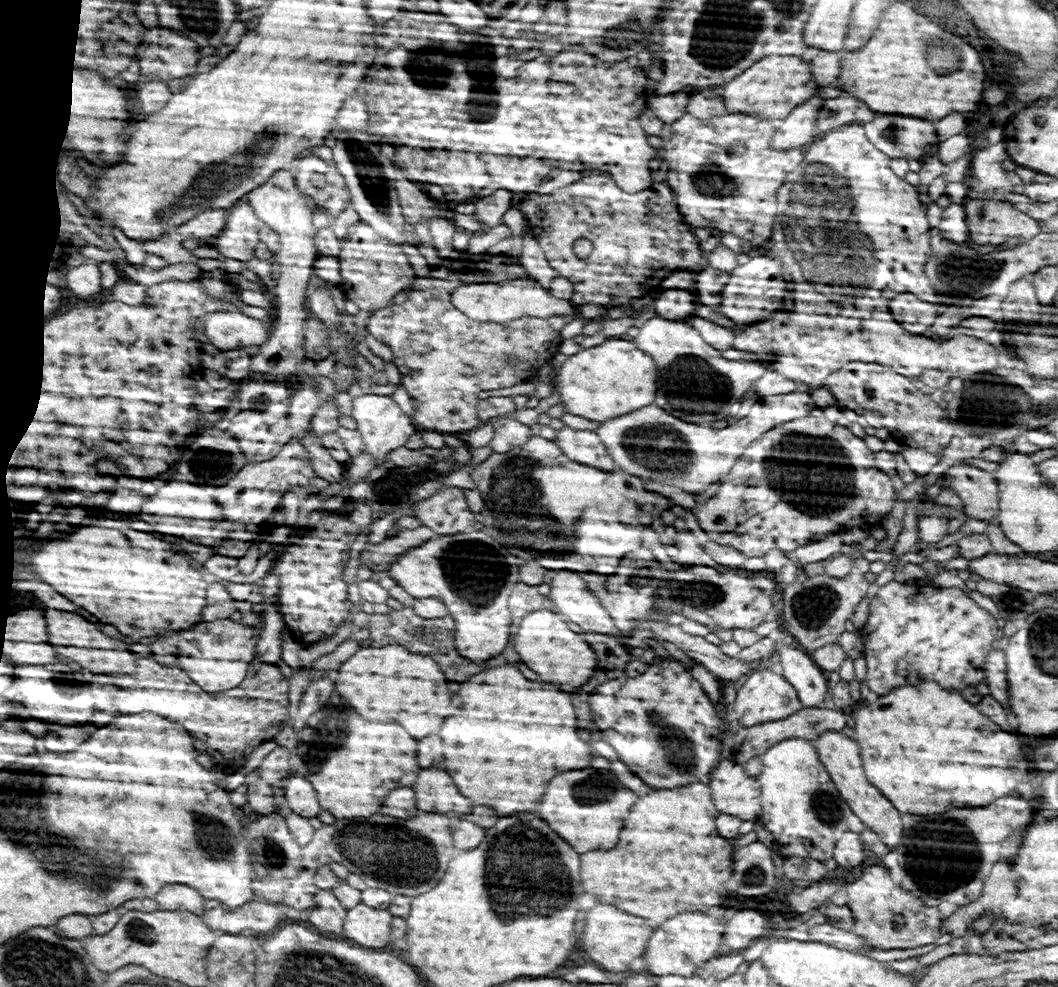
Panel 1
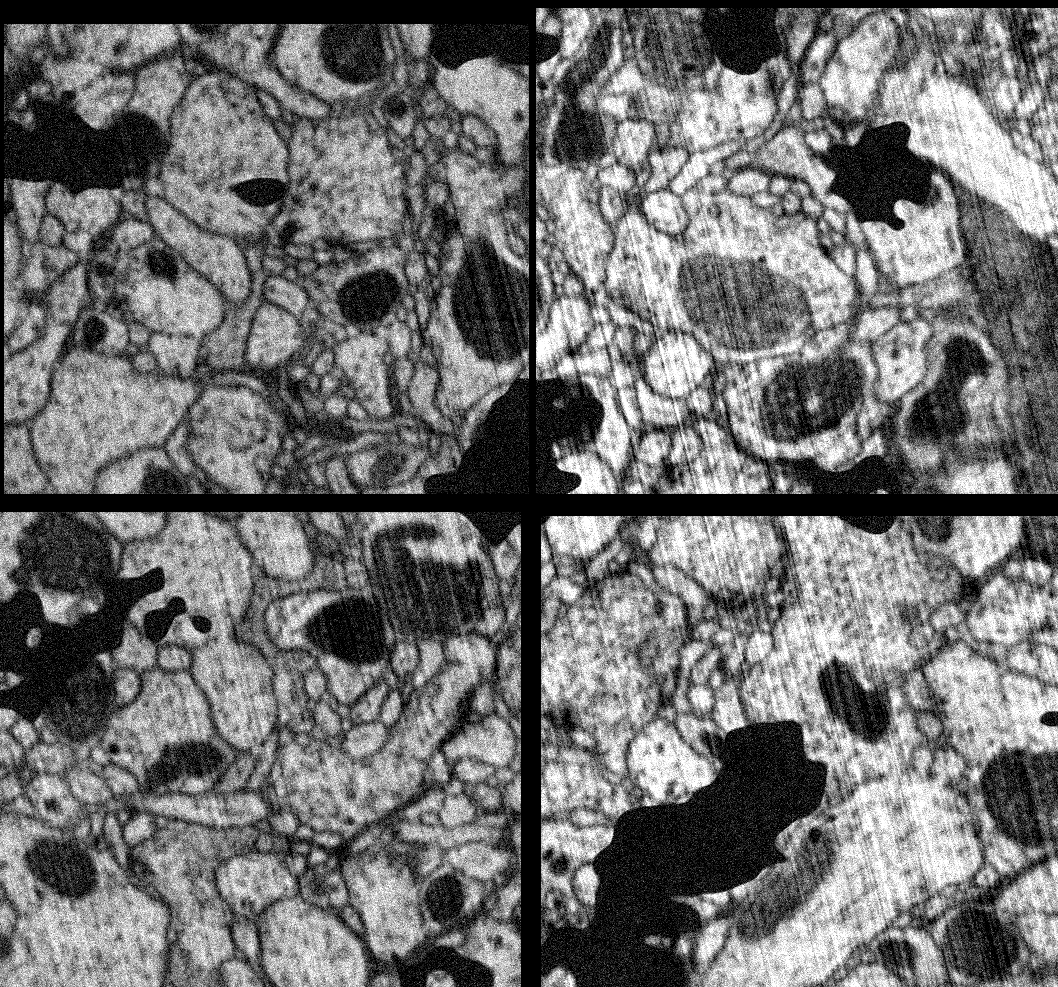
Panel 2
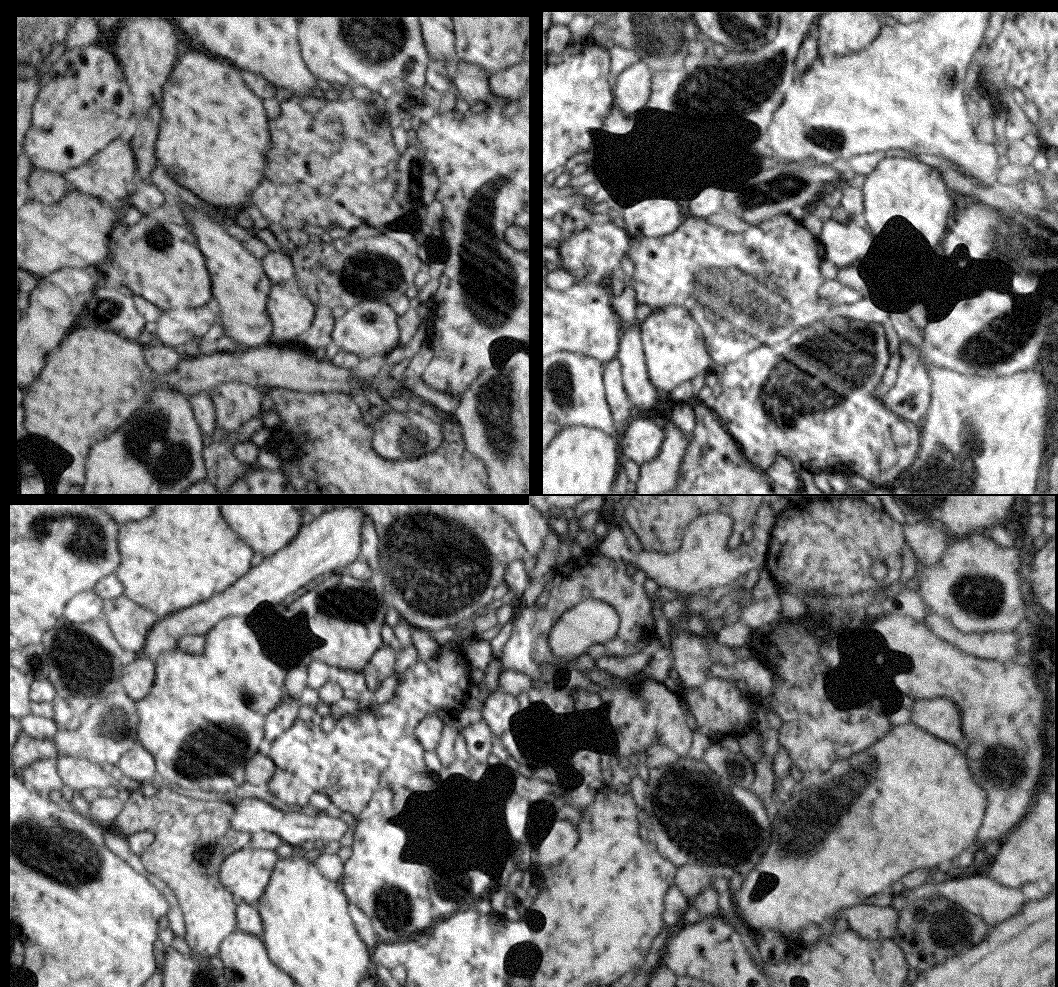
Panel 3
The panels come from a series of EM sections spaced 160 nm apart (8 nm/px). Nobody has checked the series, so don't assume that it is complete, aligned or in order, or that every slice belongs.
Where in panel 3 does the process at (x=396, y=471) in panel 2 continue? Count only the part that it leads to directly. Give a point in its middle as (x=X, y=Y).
(x=404, y=435)

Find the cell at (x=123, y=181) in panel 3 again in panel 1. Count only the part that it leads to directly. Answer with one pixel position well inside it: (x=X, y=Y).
(x=885, y=916)

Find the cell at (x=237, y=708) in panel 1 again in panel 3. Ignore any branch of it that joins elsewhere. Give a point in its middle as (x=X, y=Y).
(x=191, y=838)

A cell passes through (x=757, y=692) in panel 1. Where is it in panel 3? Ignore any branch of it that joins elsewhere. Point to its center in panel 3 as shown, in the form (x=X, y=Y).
(x=291, y=313)

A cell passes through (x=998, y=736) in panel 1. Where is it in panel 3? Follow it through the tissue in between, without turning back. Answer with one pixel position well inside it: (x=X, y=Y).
(x=212, y=137)

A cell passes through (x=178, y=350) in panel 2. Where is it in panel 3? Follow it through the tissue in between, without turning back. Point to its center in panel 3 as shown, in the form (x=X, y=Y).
(x=175, y=328)

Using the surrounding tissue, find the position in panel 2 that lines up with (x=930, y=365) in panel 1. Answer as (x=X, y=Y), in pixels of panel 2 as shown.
(x=625, y=191)

